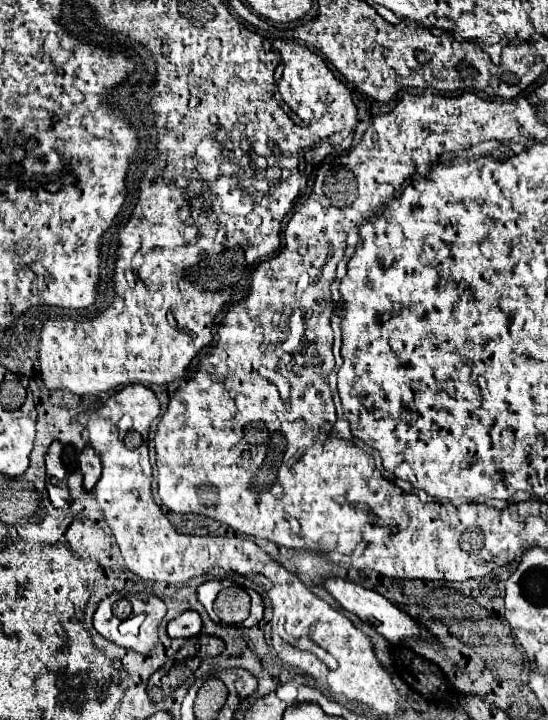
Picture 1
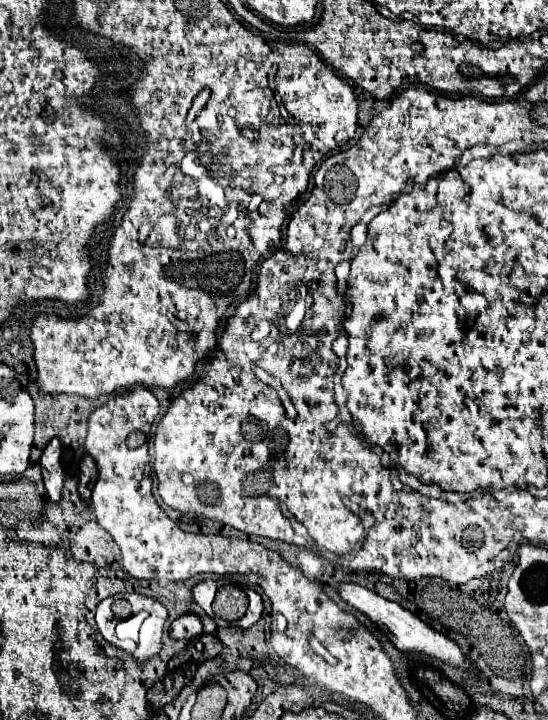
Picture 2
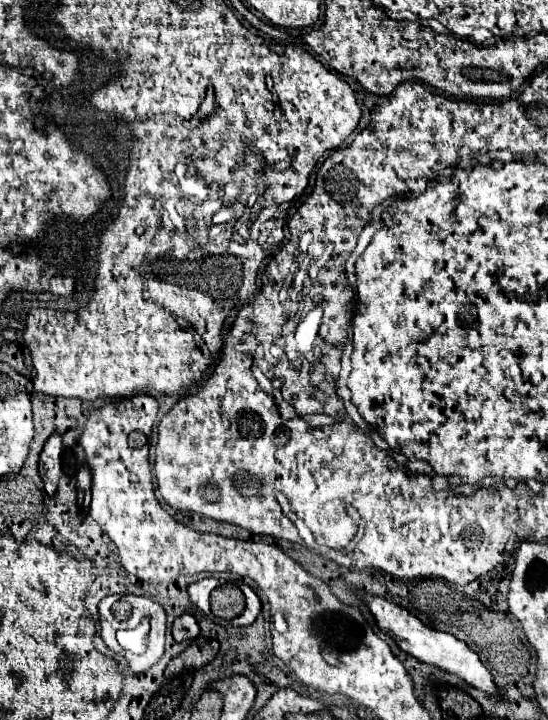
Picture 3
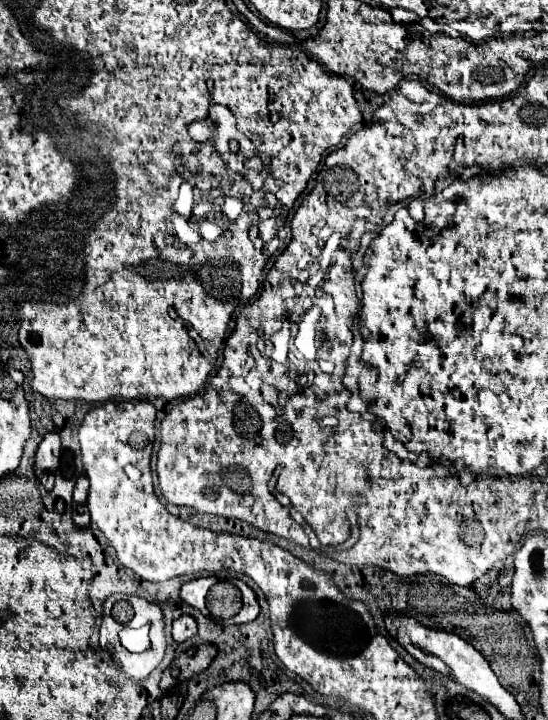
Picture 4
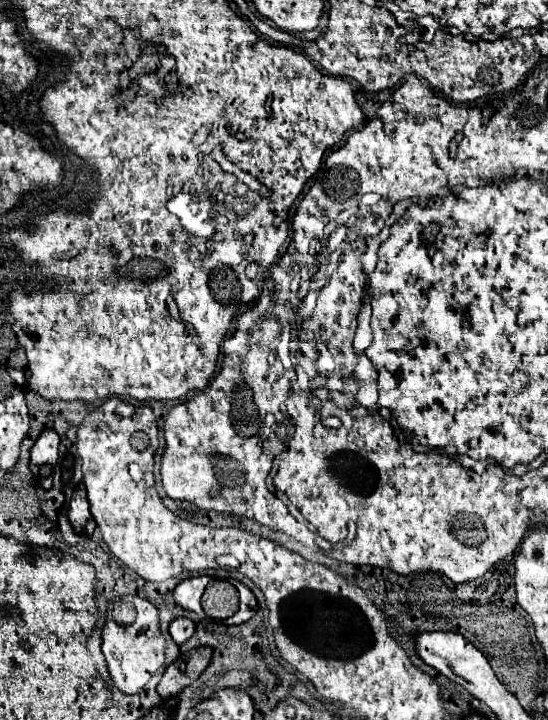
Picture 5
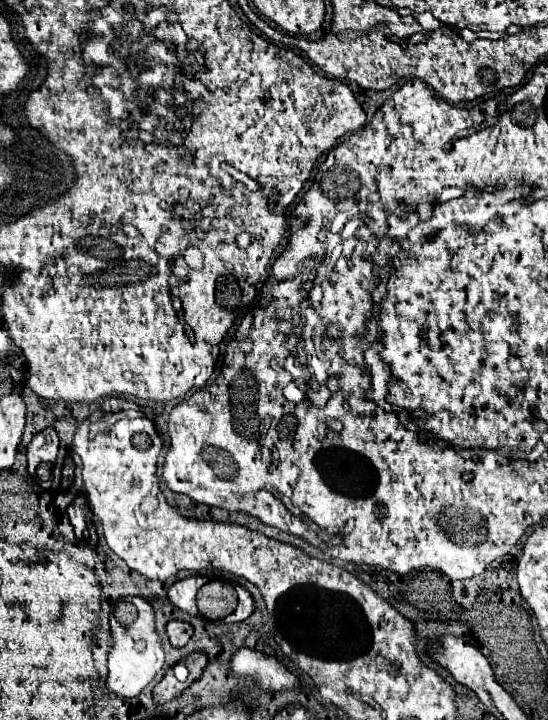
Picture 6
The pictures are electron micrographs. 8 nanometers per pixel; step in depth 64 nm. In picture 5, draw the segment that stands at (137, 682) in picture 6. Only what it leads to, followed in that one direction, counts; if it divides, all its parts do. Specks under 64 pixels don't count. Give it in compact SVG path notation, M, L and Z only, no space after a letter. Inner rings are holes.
M128 596L128 598L112 600L108 604L108 616L106 616L106 622L104 622L104 628L102 628L102 652L106 656L108 670L110 670L114 686L118 690L126 692L126 694L140 692L146 686L146 682L152 678L152 674L164 664L164 636L160 632L158 608L154 604L150 604L148 600L138 598L138 596ZM128 602L136 610L136 618L134 618L132 624L122 626L122 624L118 624L112 618L112 608L128 606ZM142 628L146 632L138 634Z

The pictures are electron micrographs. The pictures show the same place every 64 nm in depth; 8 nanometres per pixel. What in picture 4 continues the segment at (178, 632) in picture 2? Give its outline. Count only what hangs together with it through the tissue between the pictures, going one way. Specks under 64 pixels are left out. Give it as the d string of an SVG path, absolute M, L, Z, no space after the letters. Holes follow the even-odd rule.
M182 614L172 624L172 638L180 644L180 642L186 642L192 636L196 636L196 620L188 614Z

